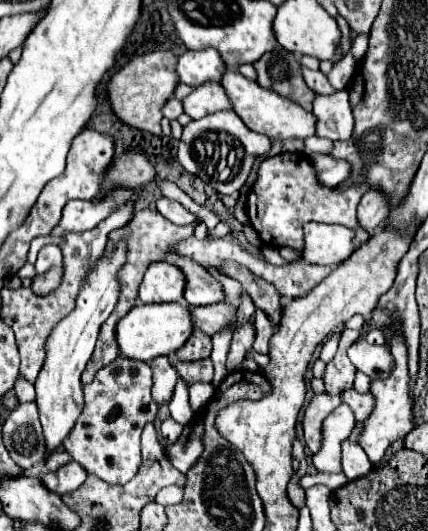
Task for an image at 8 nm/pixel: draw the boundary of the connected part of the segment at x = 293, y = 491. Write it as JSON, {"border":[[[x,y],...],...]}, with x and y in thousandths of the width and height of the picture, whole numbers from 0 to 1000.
{"border":[[[699,859],[699,866],[703,866],[703,881],[699,881],[699,889],[680,900],[680,908],[675,908],[675,915],[671,915],[671,938],[675,938],[675,945],[680,945],[694,960],[703,960],[703,957],[713,953],[713,927],[699,919],[699,900],[713,893],[713,881],[717,881],[713,863]]]}

